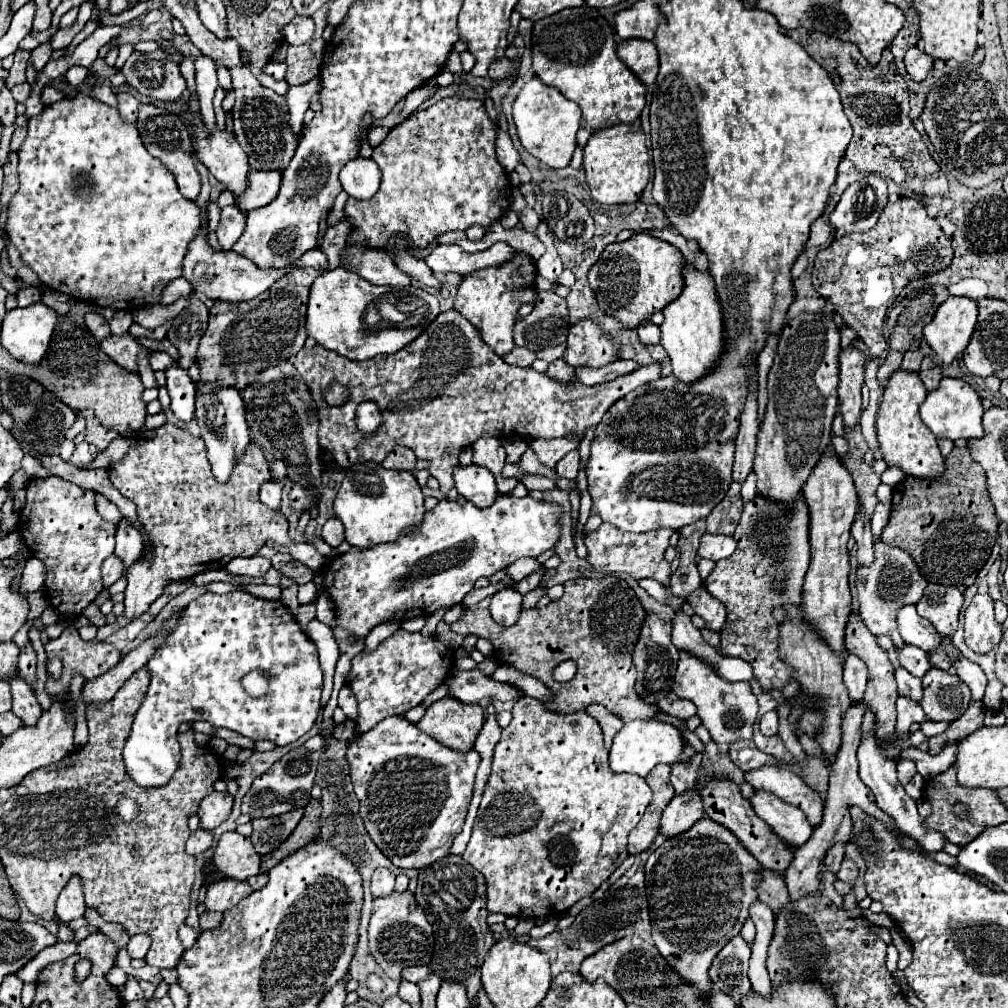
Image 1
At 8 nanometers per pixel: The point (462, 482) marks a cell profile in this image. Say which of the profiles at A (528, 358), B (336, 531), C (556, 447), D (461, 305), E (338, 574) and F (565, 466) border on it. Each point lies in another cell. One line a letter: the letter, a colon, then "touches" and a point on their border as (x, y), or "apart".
A: apart
B: apart
C: apart
D: apart
E: touches (482, 507)
F: apart

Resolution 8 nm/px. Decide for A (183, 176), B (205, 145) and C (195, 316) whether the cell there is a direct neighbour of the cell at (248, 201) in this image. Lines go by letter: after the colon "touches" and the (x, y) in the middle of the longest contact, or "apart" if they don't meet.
A: apart
B: touches (247, 185)
C: apart

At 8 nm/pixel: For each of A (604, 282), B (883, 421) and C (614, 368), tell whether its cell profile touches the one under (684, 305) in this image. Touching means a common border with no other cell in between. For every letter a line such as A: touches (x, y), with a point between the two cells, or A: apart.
A: touches (682, 288)
B: apart
C: apart

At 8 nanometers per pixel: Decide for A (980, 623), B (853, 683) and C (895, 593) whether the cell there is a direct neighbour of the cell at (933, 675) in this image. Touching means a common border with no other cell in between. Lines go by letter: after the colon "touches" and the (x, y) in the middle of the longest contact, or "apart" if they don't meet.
A: apart
B: apart
C: apart

